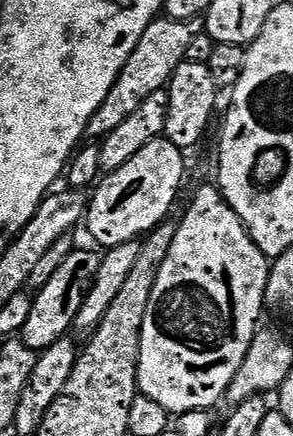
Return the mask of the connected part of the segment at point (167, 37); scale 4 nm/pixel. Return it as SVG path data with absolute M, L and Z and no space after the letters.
M156 18L141 34L141 42L137 42L137 50L129 54L129 62L125 62L125 70L117 78L117 82L111 91L109 101L109 112L111 108L111 128L121 126L127 118L133 118L137 110L149 98L162 93L168 87L177 70L186 61L186 50L193 37L192 25L182 20L168 20L166 18Z

